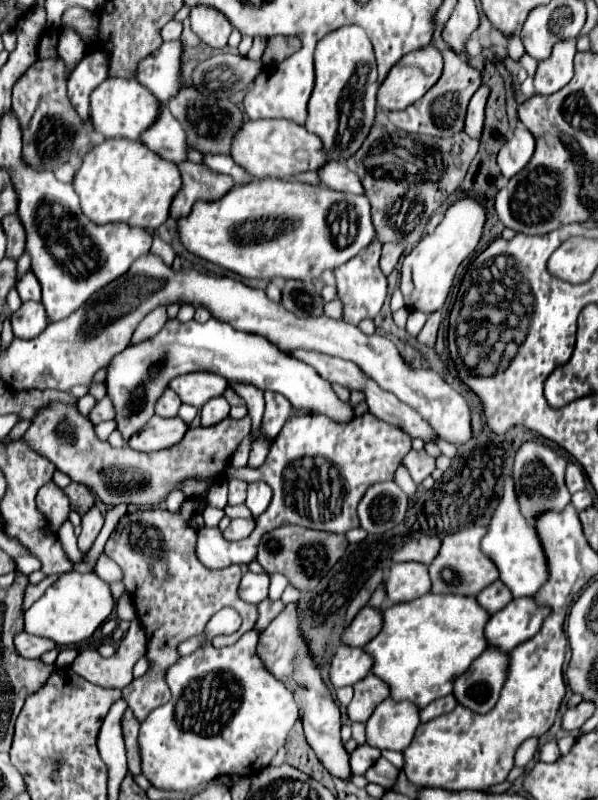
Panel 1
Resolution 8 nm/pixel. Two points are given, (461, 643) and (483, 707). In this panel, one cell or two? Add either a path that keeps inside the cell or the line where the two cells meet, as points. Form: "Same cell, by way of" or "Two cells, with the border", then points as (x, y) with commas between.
Two cells, with the border (452, 693), (454, 681), (467, 672), (473, 660), (478, 658), (483, 652), (486, 652), (488, 647)

